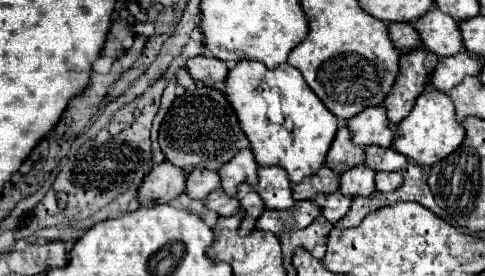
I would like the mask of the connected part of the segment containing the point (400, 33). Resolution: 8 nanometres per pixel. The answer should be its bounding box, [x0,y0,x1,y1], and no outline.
[388,23,422,53]

